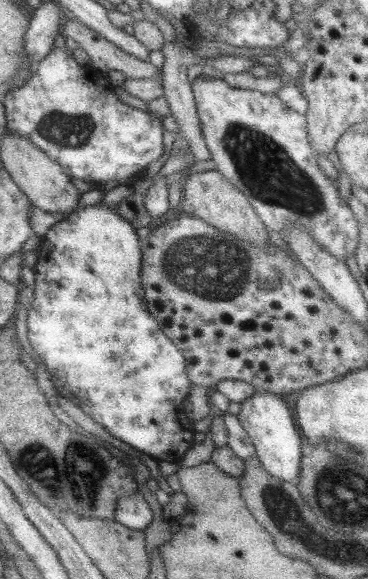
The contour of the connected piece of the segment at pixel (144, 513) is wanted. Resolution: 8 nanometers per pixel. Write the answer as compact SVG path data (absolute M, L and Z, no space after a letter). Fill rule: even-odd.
M139 490L132 495L119 497L112 511L113 520L133 530L143 531L153 518L153 514Z

